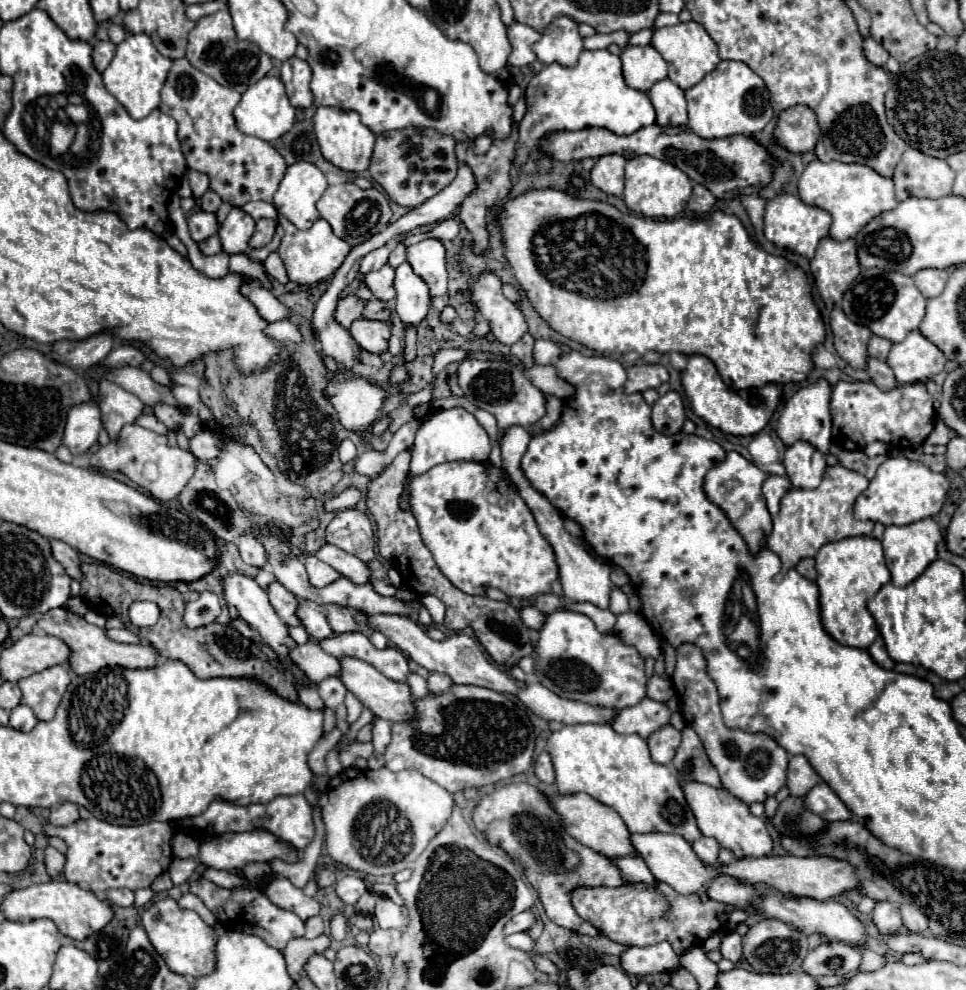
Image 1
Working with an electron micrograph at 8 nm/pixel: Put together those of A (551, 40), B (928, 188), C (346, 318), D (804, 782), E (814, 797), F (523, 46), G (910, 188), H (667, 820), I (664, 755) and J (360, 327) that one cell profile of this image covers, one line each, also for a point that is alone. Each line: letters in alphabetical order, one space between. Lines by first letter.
A
B G
C
D
E
F
H
I
J

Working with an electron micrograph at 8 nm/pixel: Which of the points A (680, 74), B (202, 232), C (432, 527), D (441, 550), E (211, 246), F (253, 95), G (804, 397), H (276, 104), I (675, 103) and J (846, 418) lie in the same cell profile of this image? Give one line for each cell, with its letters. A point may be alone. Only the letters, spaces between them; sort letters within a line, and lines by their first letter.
A
B
C D
E
F H
G
I
J

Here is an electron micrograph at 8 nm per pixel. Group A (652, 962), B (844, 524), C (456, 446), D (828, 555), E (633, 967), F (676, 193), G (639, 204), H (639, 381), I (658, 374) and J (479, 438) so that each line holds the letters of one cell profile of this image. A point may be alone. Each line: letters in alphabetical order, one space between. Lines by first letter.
A E
B
C J
D
F G
H I

